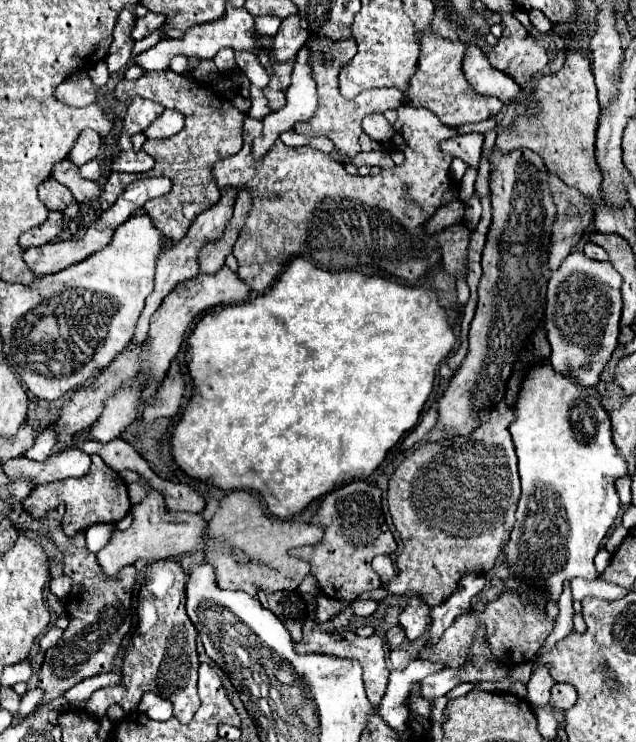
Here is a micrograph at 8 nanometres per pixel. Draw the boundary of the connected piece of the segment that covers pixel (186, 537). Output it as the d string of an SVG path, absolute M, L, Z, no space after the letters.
M150 491L148 497L132 509L132 525L126 531L114 531L110 543L96 553L96 561L106 577L116 577L122 567L134 565L140 559L144 559L146 563L154 563L158 559L170 559L192 553L200 563L206 549L204 527L206 521L202 515L168 511L162 503L162 495L158 491Z

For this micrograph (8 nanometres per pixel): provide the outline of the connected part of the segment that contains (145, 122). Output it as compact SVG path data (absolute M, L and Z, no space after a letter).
M134 97L132 103L130 103L130 107L128 107L128 113L124 117L124 127L122 127L120 135L118 135L116 147L120 151L130 151L132 149L130 137L134 133L142 133L162 111L164 111L164 107L158 105L156 101Z

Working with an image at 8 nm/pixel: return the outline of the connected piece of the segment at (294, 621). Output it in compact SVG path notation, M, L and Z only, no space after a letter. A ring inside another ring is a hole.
M278 591L274 595L258 593L258 601L274 615L278 615L280 621L284 621L284 627L288 629L292 641L298 641L302 637L302 625L308 615L308 609L298 591L290 591L290 593Z

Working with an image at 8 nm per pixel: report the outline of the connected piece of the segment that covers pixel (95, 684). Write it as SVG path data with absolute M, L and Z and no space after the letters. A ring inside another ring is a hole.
M110 671L110 673L102 673L102 675L94 675L94 677L88 677L80 683L76 683L74 687L70 687L66 693L64 693L64 699L68 699L72 705L74 703L84 703L90 699L90 695L96 691L96 689L102 689L106 685L112 685L120 679L120 675L116 671Z

